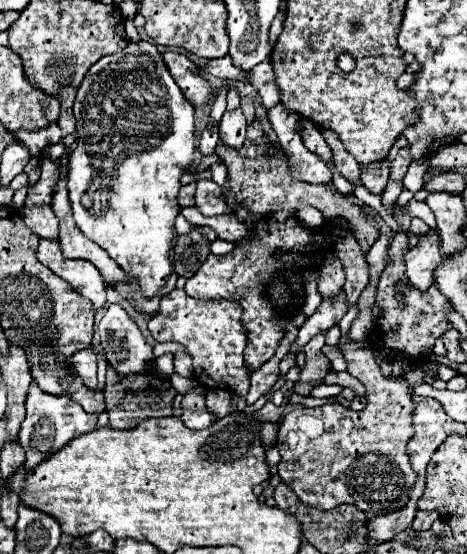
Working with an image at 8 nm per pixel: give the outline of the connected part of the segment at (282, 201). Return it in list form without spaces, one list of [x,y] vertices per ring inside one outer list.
[[[262,136],[258,140],[246,140],[242,144],[242,148],[238,148],[238,150],[232,148],[232,146],[228,146],[228,144],[224,144],[220,140],[216,144],[216,150],[214,152],[216,152],[216,156],[228,168],[228,180],[224,184],[224,198],[226,198],[228,206],[232,210],[236,210],[238,206],[246,206],[248,208],[248,218],[244,220],[244,224],[246,224],[250,236],[248,238],[242,238],[230,254],[224,254],[224,256],[210,254],[206,258],[206,262],[200,266],[200,270],[192,278],[186,280],[184,290],[192,298],[202,298],[202,300],[236,300],[236,302],[240,302],[240,306],[242,306],[240,322],[242,322],[242,326],[246,330],[246,336],[248,336],[248,344],[246,344],[246,350],[244,350],[244,362],[246,362],[246,366],[248,366],[248,370],[252,374],[252,372],[256,372],[264,362],[268,362],[276,354],[276,348],[278,348],[280,340],[284,338],[286,328],[280,326],[278,320],[290,320],[300,310],[300,306],[302,306],[302,298],[296,296],[296,294],[292,294],[290,300],[288,302],[280,302],[280,308],[278,308],[276,300],[270,294],[270,284],[276,282],[278,278],[284,280],[284,274],[286,272],[296,272],[296,284],[300,288],[304,288],[304,278],[302,278],[304,270],[310,270],[310,268],[318,270],[320,264],[322,264],[322,260],[324,260],[324,256],[328,252],[332,252],[334,238],[330,236],[330,232],[326,228],[312,232],[306,224],[302,224],[298,220],[298,208],[300,206],[308,206],[308,204],[314,206],[314,208],[318,208],[324,214],[326,226],[336,224],[334,222],[336,218],[346,220],[348,222],[348,232],[358,240],[358,244],[360,244],[360,248],[362,248],[364,254],[372,248],[372,244],[376,242],[376,238],[380,236],[380,232],[376,228],[376,220],[364,212],[364,204],[360,204],[358,200],[346,196],[342,192],[338,192],[332,182],[328,182],[328,184],[308,184],[308,182],[302,182],[302,180],[292,178],[292,174],[288,170],[288,160],[284,156],[284,150],[278,148],[276,140],[270,138],[270,136]]]

